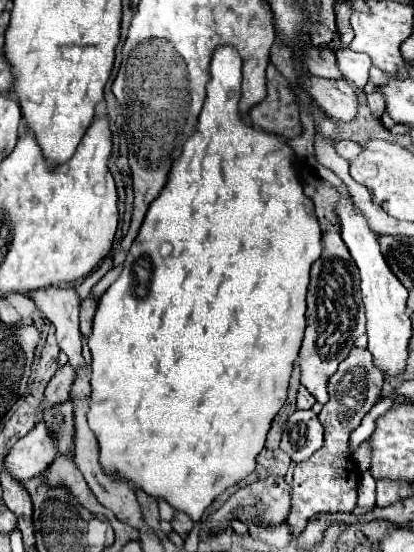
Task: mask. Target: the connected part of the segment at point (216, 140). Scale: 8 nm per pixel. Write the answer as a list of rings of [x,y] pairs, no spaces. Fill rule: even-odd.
[[[220,45],[214,49],[212,53],[212,61],[210,61],[210,81],[206,85],[206,101],[204,101],[204,107],[200,111],[200,117],[198,117],[198,123],[196,123],[196,129],[192,133],[192,137],[184,143],[184,149],[182,149],[182,155],[172,163],[172,169],[168,173],[168,181],[162,189],[162,193],[156,197],[156,201],[152,201],[148,213],[146,213],[146,219],[140,227],[140,233],[134,241],[134,245],[130,247],[128,255],[126,255],[126,261],[124,261],[124,269],[120,273],[120,277],[108,287],[108,291],[100,297],[98,301],[98,309],[96,309],[96,315],[94,315],[94,321],[92,321],[92,335],[88,339],[88,345],[90,345],[90,353],[92,353],[92,375],[90,375],[90,381],[92,381],[92,397],[90,397],[90,411],[88,411],[88,427],[96,433],[96,439],[98,439],[98,445],[100,445],[100,463],[104,465],[104,469],[108,469],[110,473],[116,473],[118,477],[122,479],[130,479],[134,485],[138,485],[140,489],[144,489],[148,495],[152,497],[164,497],[172,507],[184,511],[190,515],[190,519],[194,523],[200,523],[200,517],[204,513],[204,509],[220,495],[224,493],[228,487],[232,487],[234,483],[238,483],[240,479],[244,479],[246,475],[250,475],[254,471],[254,465],[256,465],[256,457],[258,453],[262,451],[264,447],[264,441],[266,441],[266,433],[270,429],[270,423],[272,419],[276,417],[276,413],[280,411],[280,407],[284,405],[286,401],[286,389],[288,389],[288,381],[290,381],[290,375],[292,375],[292,365],[298,357],[298,351],[300,351],[300,343],[302,343],[302,333],[304,333],[304,327],[306,327],[306,289],[308,289],[308,281],[310,281],[310,267],[312,263],[320,257],[322,253],[322,243],[320,243],[320,227],[318,227],[318,221],[316,221],[316,215],[314,215],[314,205],[312,201],[304,195],[302,191],[302,183],[298,179],[298,173],[296,173],[296,157],[294,157],[294,151],[286,145],[286,141],[282,141],[280,137],[272,135],[272,133],[266,133],[262,129],[256,129],[252,125],[248,125],[238,109],[238,103],[240,103],[240,97],[242,97],[242,59],[238,55],[236,49],[232,49],[232,45]],[[140,273],[146,273],[146,283],[142,283],[140,279]]]

